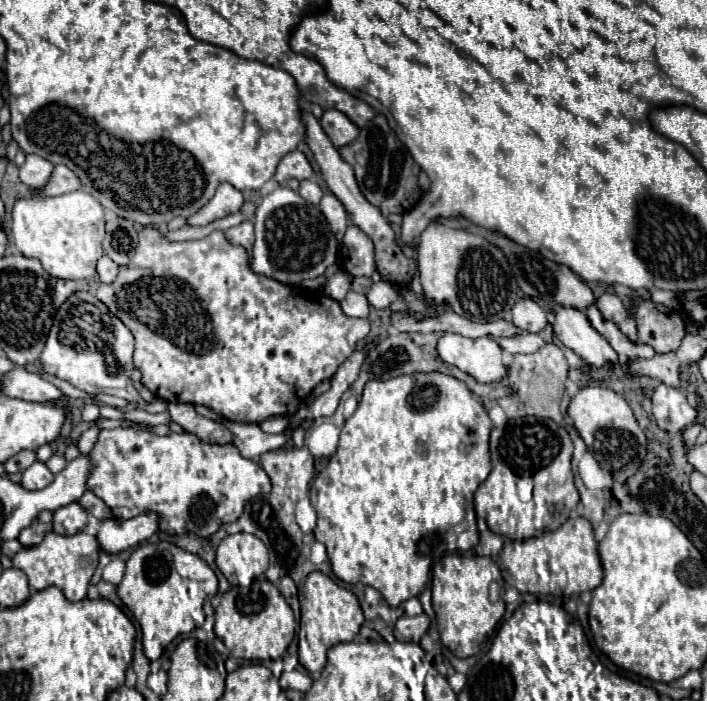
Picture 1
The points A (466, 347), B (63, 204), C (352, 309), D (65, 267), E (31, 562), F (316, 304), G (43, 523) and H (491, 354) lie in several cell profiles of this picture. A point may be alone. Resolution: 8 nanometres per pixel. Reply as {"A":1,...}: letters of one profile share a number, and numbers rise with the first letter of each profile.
{"A":1,"B":2,"C":3,"D":2,"E":4,"F":5,"G":6,"H":1}

